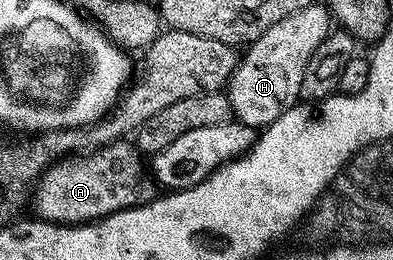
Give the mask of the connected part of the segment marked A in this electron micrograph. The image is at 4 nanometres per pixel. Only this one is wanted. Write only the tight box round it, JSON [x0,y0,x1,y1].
[33,142,143,226]

